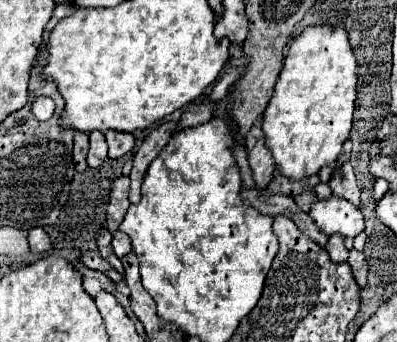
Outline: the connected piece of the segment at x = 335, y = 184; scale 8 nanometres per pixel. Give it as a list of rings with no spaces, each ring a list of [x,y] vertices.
[[[343,164],[341,170],[329,180],[329,186],[333,190],[335,196],[339,198],[345,198],[349,200],[351,204],[355,204],[359,208],[361,204],[361,192],[359,192],[359,186],[357,186],[357,180],[355,180],[355,174],[353,174],[353,168],[351,164]]]

